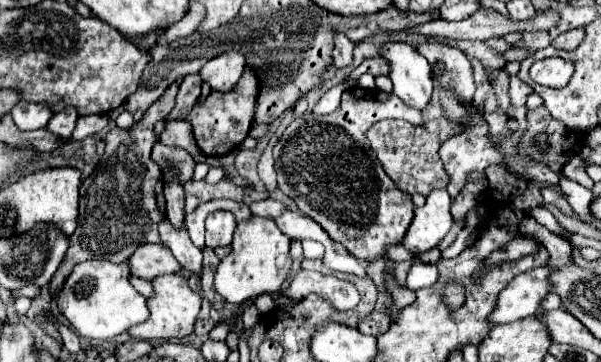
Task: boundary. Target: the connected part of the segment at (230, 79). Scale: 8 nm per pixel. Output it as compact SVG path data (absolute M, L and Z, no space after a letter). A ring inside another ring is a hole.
M229 50L229 54L221 54L213 60L209 60L201 70L199 76L203 82L211 86L213 92L231 92L241 78L245 70L245 58L243 54L237 54L235 50Z

